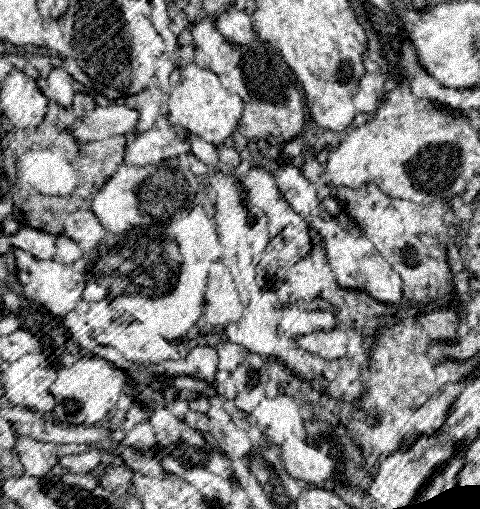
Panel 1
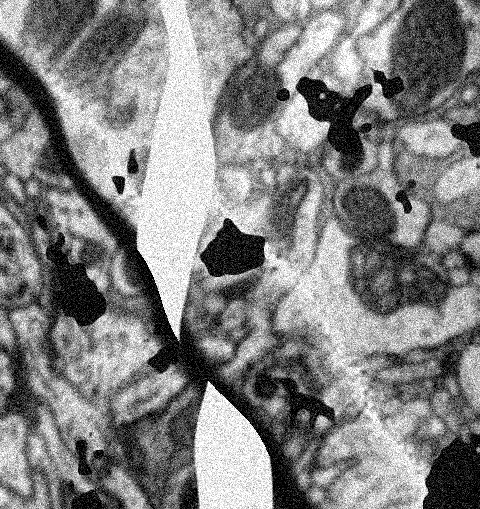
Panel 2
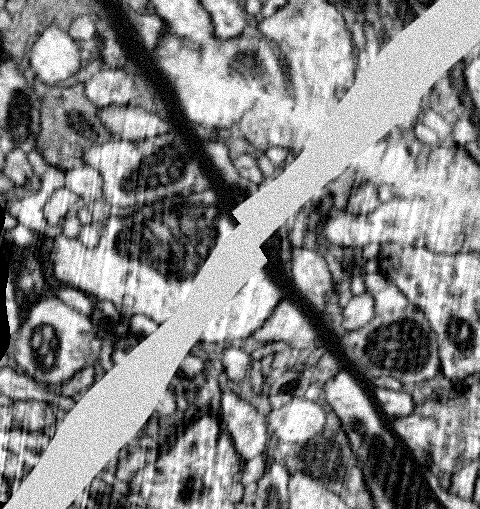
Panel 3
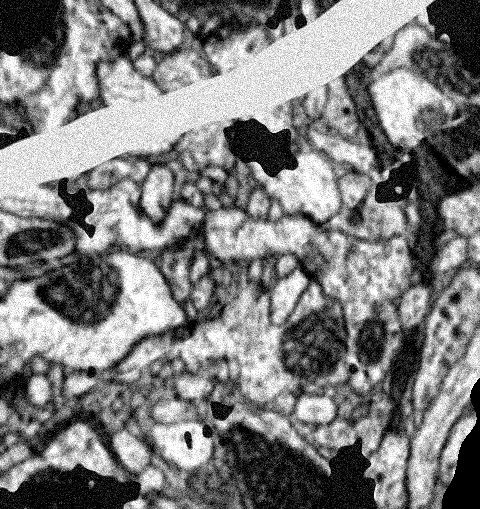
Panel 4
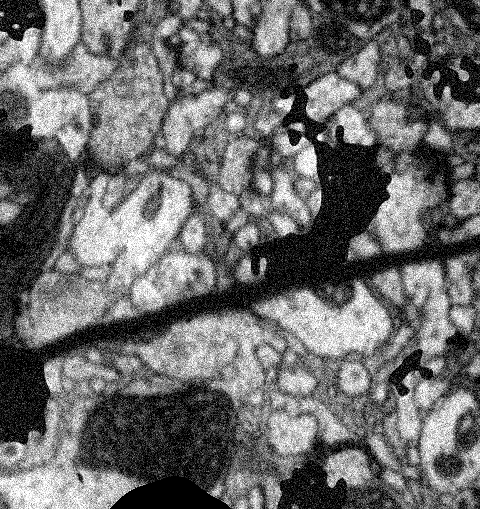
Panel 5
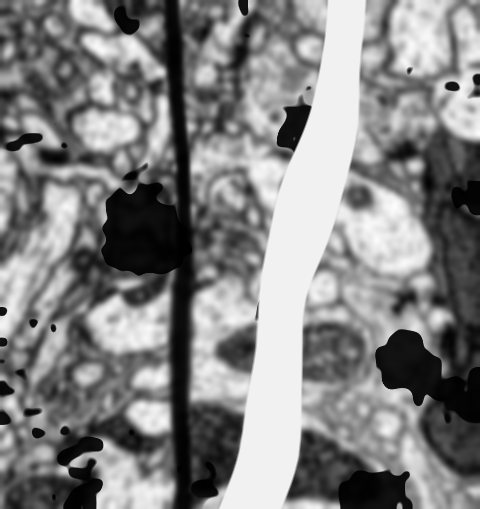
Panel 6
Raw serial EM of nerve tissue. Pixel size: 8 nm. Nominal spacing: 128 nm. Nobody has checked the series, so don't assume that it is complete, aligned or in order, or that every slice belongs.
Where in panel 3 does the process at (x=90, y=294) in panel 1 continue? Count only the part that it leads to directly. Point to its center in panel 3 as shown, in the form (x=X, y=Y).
(x=90, y=237)

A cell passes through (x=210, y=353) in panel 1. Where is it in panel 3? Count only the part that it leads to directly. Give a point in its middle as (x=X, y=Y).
(x=236, y=362)

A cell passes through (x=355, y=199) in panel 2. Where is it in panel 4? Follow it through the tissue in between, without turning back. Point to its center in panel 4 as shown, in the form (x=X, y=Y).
(x=20, y=240)

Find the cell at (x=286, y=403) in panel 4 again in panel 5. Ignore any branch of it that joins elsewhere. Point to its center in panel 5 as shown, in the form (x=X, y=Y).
(x=122, y=363)

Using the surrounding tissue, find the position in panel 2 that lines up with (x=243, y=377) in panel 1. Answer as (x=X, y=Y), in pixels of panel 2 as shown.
(x=271, y=387)

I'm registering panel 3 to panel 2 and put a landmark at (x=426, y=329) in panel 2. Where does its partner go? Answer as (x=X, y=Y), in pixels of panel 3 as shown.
(x=128, y=293)

